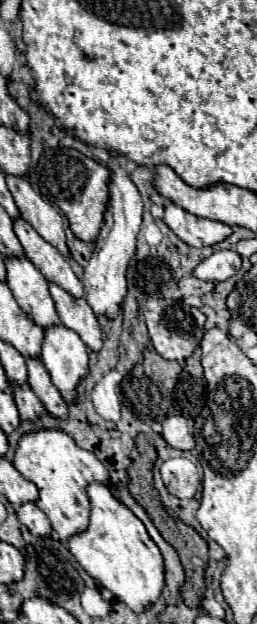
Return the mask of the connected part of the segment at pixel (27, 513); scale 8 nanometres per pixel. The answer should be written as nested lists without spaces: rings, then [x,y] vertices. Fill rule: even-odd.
[[[25,503],[25,505],[17,507],[17,517],[33,535],[37,535],[37,537],[49,537],[51,535],[49,519],[35,503]]]

